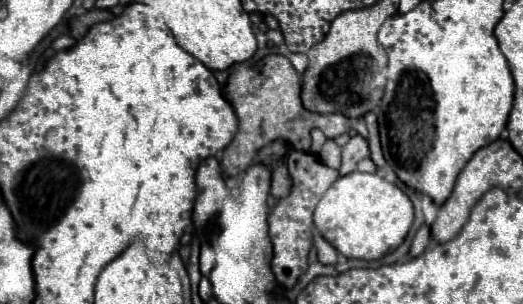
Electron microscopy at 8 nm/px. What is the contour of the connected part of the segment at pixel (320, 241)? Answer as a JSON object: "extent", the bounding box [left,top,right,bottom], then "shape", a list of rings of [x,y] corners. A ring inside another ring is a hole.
{"extent":[314,234,338,264],"shape":[[[320,234],[314,236],[314,244],[316,244],[316,248],[318,248],[318,260],[320,260],[322,264],[336,264],[338,252],[336,252]]]}

